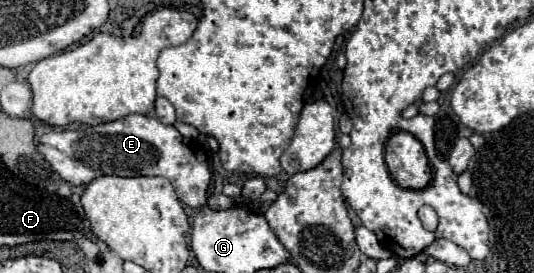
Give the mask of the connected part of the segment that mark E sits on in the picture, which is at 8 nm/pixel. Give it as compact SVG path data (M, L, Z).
M131 114L83 130L47 132L39 140L39 152L51 168L73 186L87 186L97 176L161 176L173 184L177 198L185 206L201 208L207 202L211 170L205 150L199 144L193 144L193 148L189 144L177 128L165 126L153 116Z

